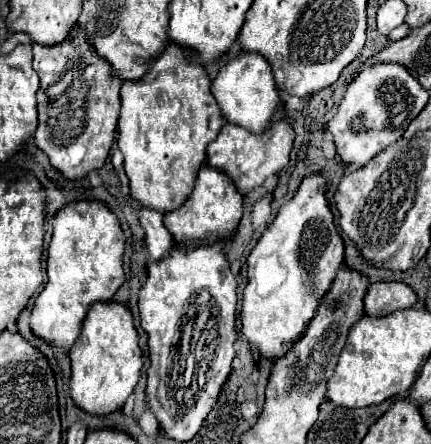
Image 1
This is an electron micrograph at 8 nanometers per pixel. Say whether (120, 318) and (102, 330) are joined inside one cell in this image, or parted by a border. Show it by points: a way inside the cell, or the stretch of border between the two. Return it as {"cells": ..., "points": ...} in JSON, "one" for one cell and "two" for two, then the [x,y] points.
{"cells":"one","points":[[110,324]]}

